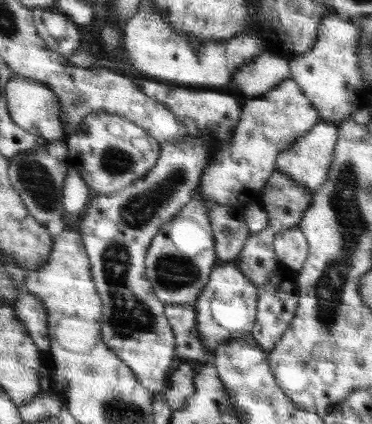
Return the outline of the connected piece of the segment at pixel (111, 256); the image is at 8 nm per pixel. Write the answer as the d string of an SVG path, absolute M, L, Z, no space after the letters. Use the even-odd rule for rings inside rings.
M188 136L182 142L160 143L160 158L155 168L145 178L127 186L127 189L110 195L98 195L84 213L84 218L76 228L82 238L87 257L90 261L91 275L101 299L103 317L100 324L101 339L108 348L117 354L134 371L136 378L152 393L162 391L166 378L172 372L174 354L174 332L165 316L166 305L154 294L152 284L145 273L145 256L154 236L168 221L188 206L197 194L206 165L209 160L207 141Z

